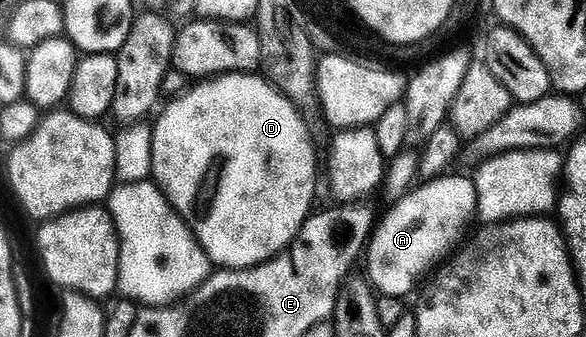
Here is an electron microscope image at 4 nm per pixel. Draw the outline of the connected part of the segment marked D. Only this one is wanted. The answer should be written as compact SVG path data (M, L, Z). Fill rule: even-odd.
M227 74L217 78L207 79L205 82L198 82L193 85L191 92L183 94L179 100L174 100L166 109L161 109L162 117L152 124L153 140L151 142L151 166L153 183L162 189L174 211L183 218L190 216L202 216L198 221L193 221L192 231L198 239L198 245L206 251L215 265L223 269L230 269L230 260L238 256L238 269L251 268L254 265L262 264L273 259L279 253L285 253L293 241L297 238L308 216L311 215L314 207L314 191L318 188L318 156L314 153L314 144L310 141L310 132L302 121L302 116L294 101L283 96L269 80L258 74ZM226 244L242 244L238 252L230 252Z

